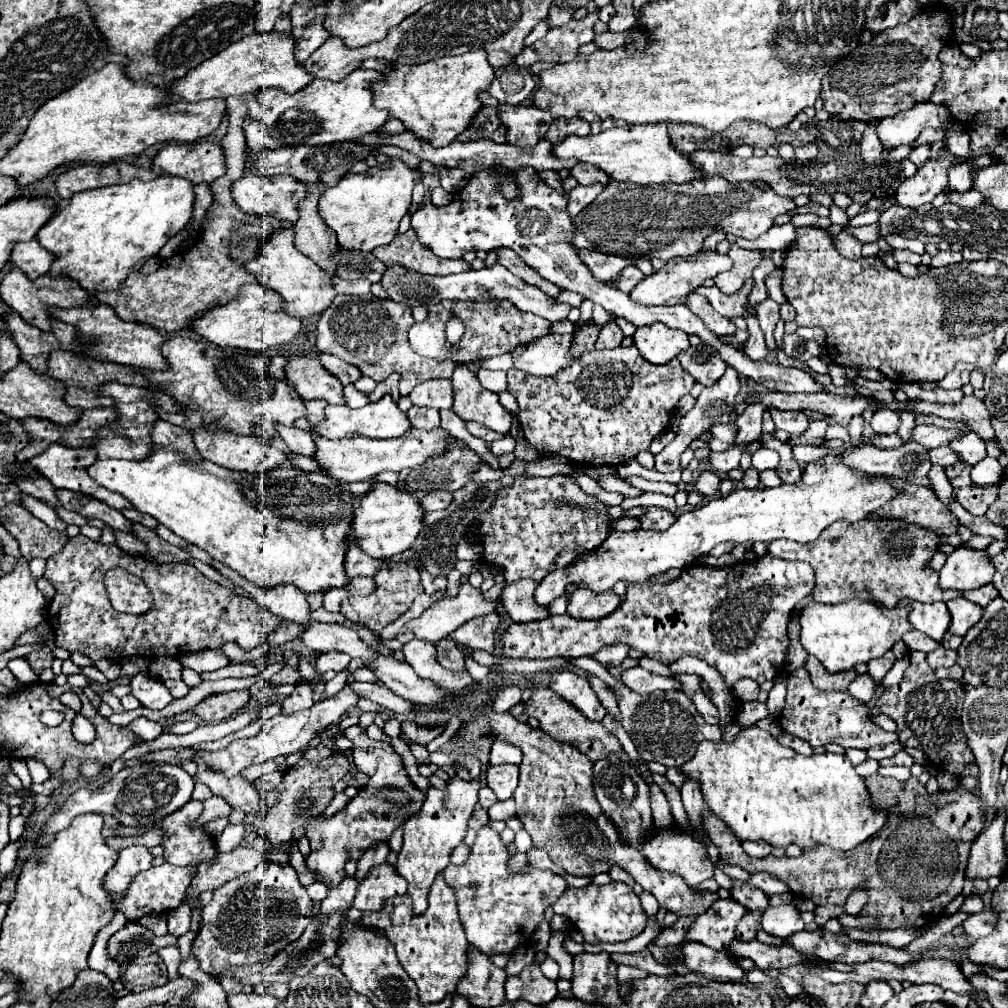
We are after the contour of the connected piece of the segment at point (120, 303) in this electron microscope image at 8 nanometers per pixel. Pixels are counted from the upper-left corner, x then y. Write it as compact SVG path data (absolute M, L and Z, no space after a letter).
M236 96L228 98L226 104L228 104L230 126L228 126L228 134L220 142L226 156L226 174L210 184L210 190L214 194L214 202L208 208L210 222L202 228L200 236L192 246L186 246L182 252L178 250L172 258L166 258L156 272L148 276L140 272L132 272L118 290L96 294L96 300L112 306L122 320L142 322L158 330L178 332L182 328L188 328L192 318L200 316L202 312L234 300L242 284L258 282L256 276L244 270L244 262L246 258L252 258L262 250L266 240L280 228L280 220L244 214L240 208L236 208L230 196L232 182L244 176L246 138L244 138L242 122L244 122L244 114L248 114L248 108Z

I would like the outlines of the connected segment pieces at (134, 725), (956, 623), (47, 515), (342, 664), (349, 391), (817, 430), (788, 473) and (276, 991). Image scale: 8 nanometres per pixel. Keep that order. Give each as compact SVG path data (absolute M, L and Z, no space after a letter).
M144 716L136 718L134 722L130 722L128 728L130 728L136 736L140 736L140 738L144 738L144 740L154 740L154 738L158 738L158 736L162 734L162 726L160 726L158 722L154 722L154 720L144 718Z
M964 596L960 598L954 598L954 600L948 600L946 602L948 610L950 610L950 626L948 626L948 632L956 634L956 636L964 636L982 616L982 608L970 600L966 600Z
M28 494L22 496L22 502L24 502L26 510L30 510L30 513L36 516L38 520L42 520L49 528L56 528L56 530L66 530L68 528L68 524L60 520L56 510L46 506L44 502L40 502L40 500L36 500L36 498L28 496Z
M328 652L328 654L322 654L320 658L318 658L318 662L316 662L316 672L328 672L328 670L332 670L332 672L342 672L346 666L348 666L348 662L350 662L350 658L348 656L344 656L344 654L340 654L340 652Z
M346 386L344 396L346 396L346 406L350 406L350 408L362 408L370 402L370 398L366 394L358 392L354 386Z
M825 420L811 421L810 428L802 436L792 436L790 444L806 444L806 446L824 446L826 444L827 423Z
M762 436L762 444L774 452L778 452L780 456L780 464L776 466L776 472L780 476L782 482L788 482L788 484L796 484L800 482L802 478L802 468L794 460L794 454L792 454L792 446L786 444L786 442L780 442L778 438L774 436Z
M258 984L256 986L256 992L262 992L262 994L272 994L280 1000L284 1000L288 996L288 984Z

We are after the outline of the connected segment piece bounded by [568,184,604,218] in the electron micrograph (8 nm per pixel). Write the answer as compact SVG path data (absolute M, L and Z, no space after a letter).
M592 184L592 186L576 186L574 190L568 192L568 214L574 218L578 212L582 212L600 192L602 184Z

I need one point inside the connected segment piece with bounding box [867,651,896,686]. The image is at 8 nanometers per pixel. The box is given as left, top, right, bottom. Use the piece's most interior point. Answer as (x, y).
(877, 668)

